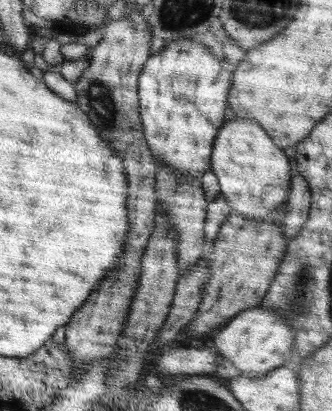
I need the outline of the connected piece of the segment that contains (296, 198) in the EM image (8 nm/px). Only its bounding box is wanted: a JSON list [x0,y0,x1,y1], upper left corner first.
[282,173,311,244]

